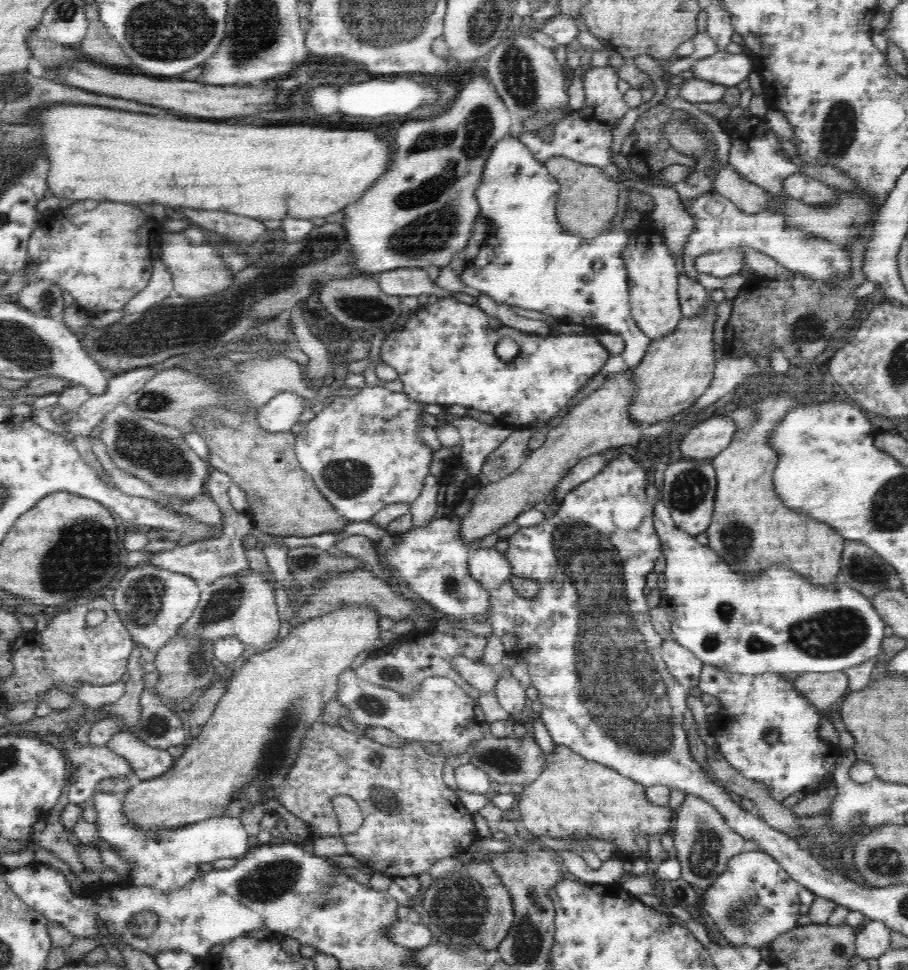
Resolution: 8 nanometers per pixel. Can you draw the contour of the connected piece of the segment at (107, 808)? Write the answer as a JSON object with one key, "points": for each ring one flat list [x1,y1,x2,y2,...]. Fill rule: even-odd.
{"points":[[95,792,91,797,97,812,95,826,98,835,112,846,112,851,122,856,132,865,127,883,130,885,149,885,160,892,168,893,184,888,184,884,201,876,200,863,214,862,219,858,240,859,251,848,248,833,239,818,231,816,212,817,167,831,166,834,150,834,145,838,134,826,129,826,122,814,124,793]]}

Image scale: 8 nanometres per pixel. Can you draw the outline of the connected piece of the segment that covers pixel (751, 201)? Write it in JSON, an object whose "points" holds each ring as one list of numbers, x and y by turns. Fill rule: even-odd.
{"points":[[730,162,719,169,712,186,715,193,728,198,739,210,748,214,770,208,769,193,757,184,743,180,738,171,734,173]]}

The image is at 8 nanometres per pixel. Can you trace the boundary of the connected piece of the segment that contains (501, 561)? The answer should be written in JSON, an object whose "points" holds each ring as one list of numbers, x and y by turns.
{"points":[[495,547,471,550,468,568,470,568,470,576,488,591,500,588,506,580,514,578,511,561]]}

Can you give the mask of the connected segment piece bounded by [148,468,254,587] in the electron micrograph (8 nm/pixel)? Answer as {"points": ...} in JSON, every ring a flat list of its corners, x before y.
{"points":[[213,468,207,478,206,491,218,505,225,519,223,522,225,525,220,534,208,539,200,539,188,545,178,545,170,550,153,553,148,563,162,570,185,574,202,587,212,584,213,580,218,580,220,577,233,575,235,572,242,572,244,569,250,568,244,554,243,538,254,526,250,516,239,513,230,503,227,492,232,483,232,477]]}

